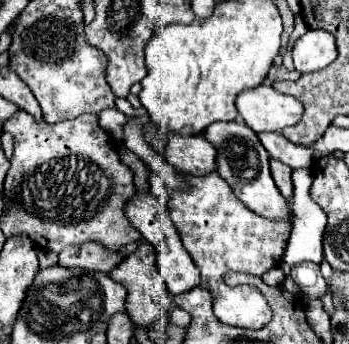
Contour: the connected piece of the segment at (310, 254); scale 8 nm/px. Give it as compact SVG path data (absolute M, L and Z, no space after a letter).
M299 168L293 170L293 186L295 186L295 194L293 194L293 216L295 220L291 220L291 238L287 244L287 250L283 255L283 260L280 264L284 275L289 276L291 268L299 262L321 262L323 260L323 230L327 224L327 216L325 212L311 200L311 170L309 168Z

